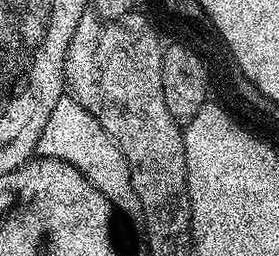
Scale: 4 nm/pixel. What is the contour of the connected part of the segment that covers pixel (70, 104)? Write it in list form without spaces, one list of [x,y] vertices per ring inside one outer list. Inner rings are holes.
[[[66,93],[60,98],[54,107],[54,112],[50,113],[50,118],[42,129],[36,152],[41,158],[62,160],[74,165],[96,189],[107,197],[117,214],[122,213],[128,220],[136,223],[143,220],[138,193],[133,191],[129,162],[126,161],[117,143],[106,133],[106,129],[98,124],[98,119],[92,113],[87,113],[71,94]]]

